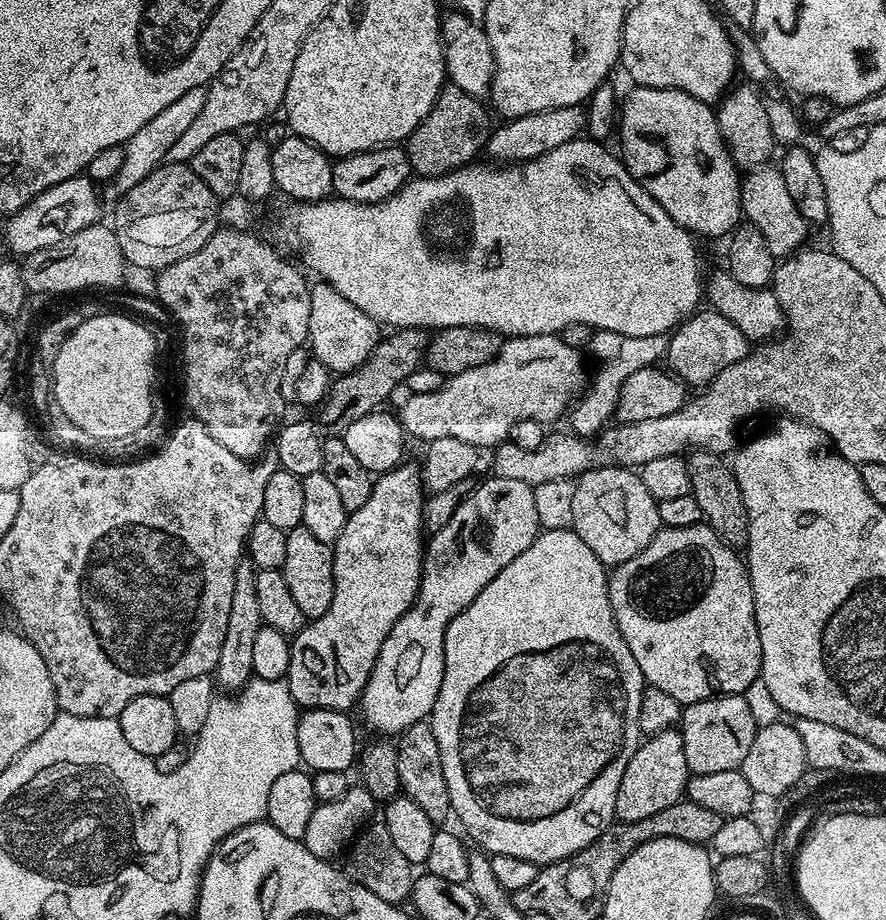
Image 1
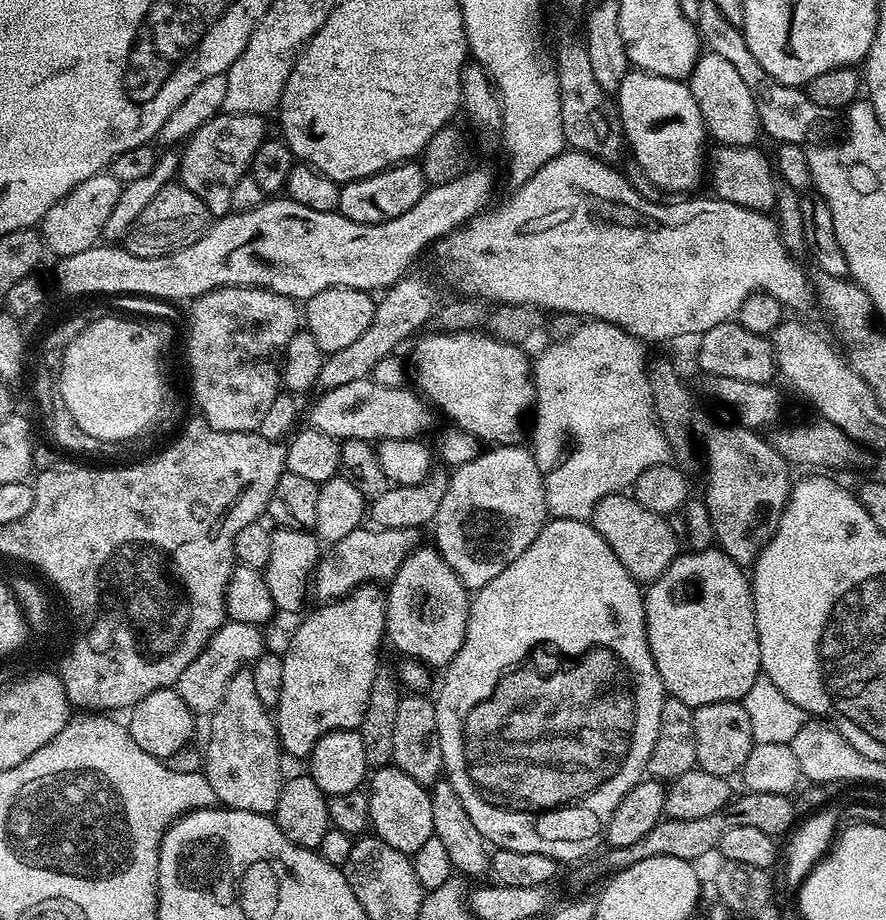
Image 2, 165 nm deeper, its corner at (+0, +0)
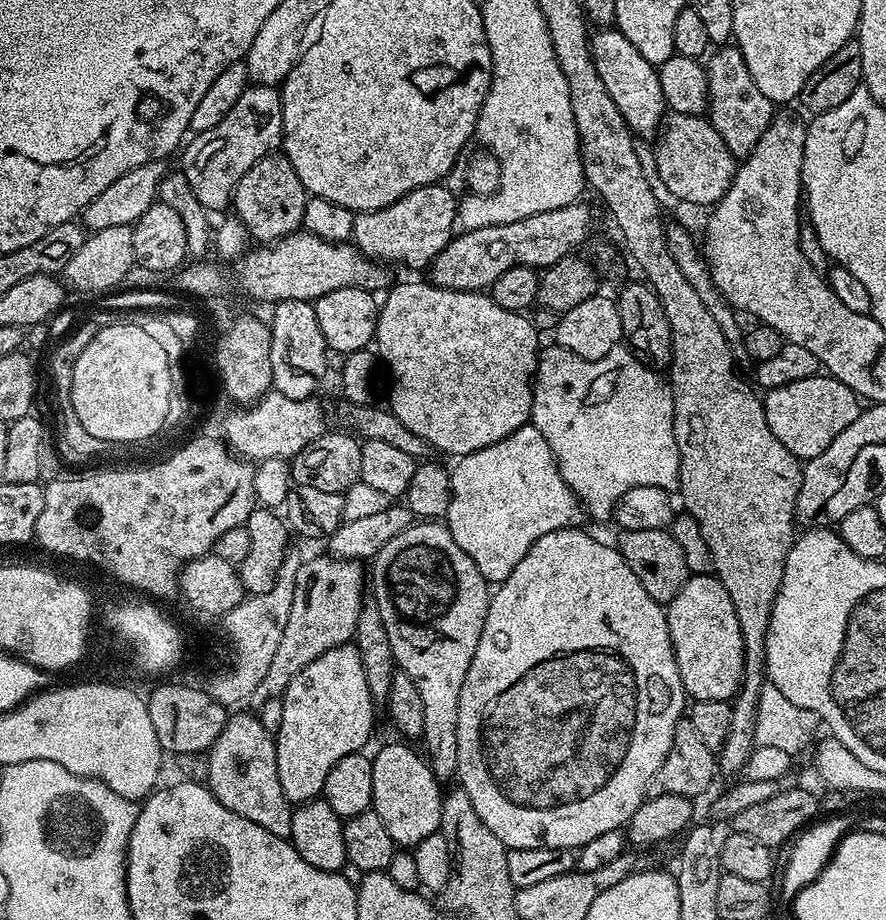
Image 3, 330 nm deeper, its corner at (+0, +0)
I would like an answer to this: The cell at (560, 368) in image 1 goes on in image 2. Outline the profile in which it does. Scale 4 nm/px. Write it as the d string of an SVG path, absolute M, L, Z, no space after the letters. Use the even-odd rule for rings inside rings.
M371 378L349 382L329 392L320 392L312 404L312 413L307 423L330 434L335 440L411 440L423 437L424 431L432 424L433 405L417 394L411 387L391 388L378 386Z

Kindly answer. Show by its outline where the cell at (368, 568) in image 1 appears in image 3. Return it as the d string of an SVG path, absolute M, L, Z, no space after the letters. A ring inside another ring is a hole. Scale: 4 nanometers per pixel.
M352 642L326 650L326 654L314 658L310 666L294 674L282 699L282 722L274 733L278 782L282 782L282 790L289 804L295 806L317 799L323 793L326 774L334 770L334 762L367 749L368 739L372 736L372 723L376 720L377 705L370 694L370 686L366 686L366 670L362 670L362 658Z

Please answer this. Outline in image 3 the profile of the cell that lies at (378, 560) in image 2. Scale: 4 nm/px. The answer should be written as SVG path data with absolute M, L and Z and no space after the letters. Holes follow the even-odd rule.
M323 555L313 560L305 559L300 565L298 582L294 582L294 602L290 602L290 619L286 622L286 630L282 630L278 651L274 653L266 678L262 678L248 695L246 704L249 709L258 710L266 706L266 702L281 699L294 674L310 666L310 662L326 654L326 650L352 640L358 610L366 599L365 565L359 560Z

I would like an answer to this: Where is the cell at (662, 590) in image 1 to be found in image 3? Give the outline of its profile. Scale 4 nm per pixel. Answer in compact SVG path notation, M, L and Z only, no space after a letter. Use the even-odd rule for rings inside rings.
M689 575L688 581L674 594L672 601L666 605L670 642L674 646L674 658L678 662L678 674L682 678L685 693L693 701L727 700L731 701L740 688L740 679L744 677L744 647L742 630L738 614L734 614L734 602L726 594L726 586L715 575Z

